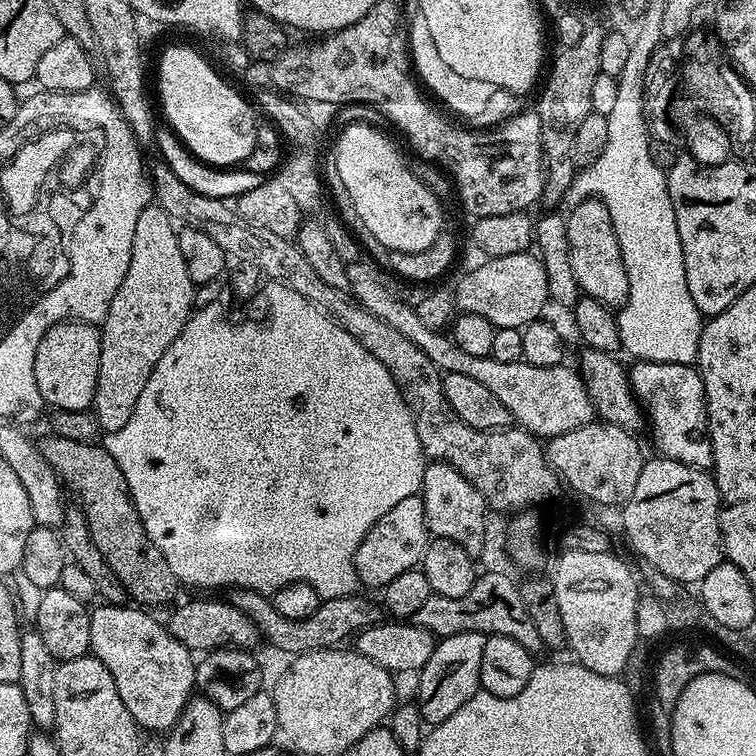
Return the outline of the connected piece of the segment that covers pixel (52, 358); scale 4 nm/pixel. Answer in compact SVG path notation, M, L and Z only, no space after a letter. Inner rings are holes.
M65 320L63 324L50 326L34 354L34 382L38 382L38 390L42 390L45 405L52 410L91 409L101 358L100 328L97 325Z

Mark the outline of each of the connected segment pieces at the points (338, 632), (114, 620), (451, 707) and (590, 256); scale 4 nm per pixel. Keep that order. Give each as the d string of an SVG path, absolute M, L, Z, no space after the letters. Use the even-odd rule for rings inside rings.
M236 590L231 593L230 603L238 610L244 612L246 618L257 628L259 635L269 640L280 652L317 652L323 648L334 648L345 643L344 639L355 637L357 632L372 624L381 623L382 608L379 603L367 600L361 594L343 596L333 600L323 601L310 618L282 618L278 610L274 610L271 599L261 596L259 592L246 592ZM381 612L381 616L380 616Z
M107 602L99 606L101 608L91 609L91 655L110 670L110 678L114 678L114 686L118 686L118 698L122 698L126 710L130 710L136 725L145 733L171 732L196 688L197 661L192 660L193 653L176 641L167 627L152 617L155 615L151 611Z
M463 632L445 636L437 643L435 650L430 654L430 662L426 662L426 666L418 673L420 685L417 686L416 697L414 697L414 703L420 709L420 717L424 720L425 725L435 726L442 723L446 718L450 718L450 714L454 714L454 710L466 706L466 702L470 702L470 698L474 698L474 694L481 691L482 649L486 647L487 641L488 637L482 632Z
M595 198L582 201L582 203L575 205L571 211L572 213L567 213L566 216L568 222L568 225L566 226L566 238L570 238L570 267L574 270L574 278L578 282L581 293L585 296L589 296L590 298L594 298L598 302L602 302L607 306L607 308L611 308L613 310L623 308L624 304L628 300L628 295L630 294L630 278L626 278L626 266L622 262L622 250L618 246L618 234L614 234L614 226L610 222L610 212L606 210L606 206L601 200Z

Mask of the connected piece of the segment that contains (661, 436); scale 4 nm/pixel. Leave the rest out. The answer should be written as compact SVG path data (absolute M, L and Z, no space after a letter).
M641 360L633 363L633 368L627 369L628 380L632 383L632 392L646 417L647 427L652 427L652 444L657 448L659 455L666 460L677 460L691 468L702 468L705 470L712 467L712 443L710 442L710 434L708 433L708 411L706 410L706 398L704 397L704 383L700 377L699 371L691 364L659 364L658 362L650 362L649 360Z

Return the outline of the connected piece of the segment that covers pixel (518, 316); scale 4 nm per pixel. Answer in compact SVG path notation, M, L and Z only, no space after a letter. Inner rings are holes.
M526 251L509 256L493 256L483 262L485 264L478 265L469 276L462 277L460 285L454 288L456 306L461 313L478 314L486 318L486 322L493 324L496 329L521 330L545 315L544 307L549 307L550 301L546 286L546 270L539 255Z

